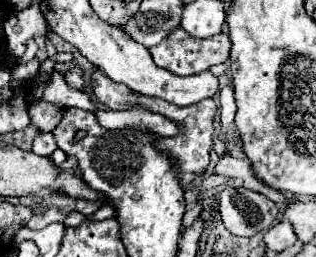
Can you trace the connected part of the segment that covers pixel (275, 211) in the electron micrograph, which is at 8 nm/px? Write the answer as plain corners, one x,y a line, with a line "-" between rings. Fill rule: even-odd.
227,186
219,198
219,214
233,236
249,238
269,230
279,216
279,208
263,194

